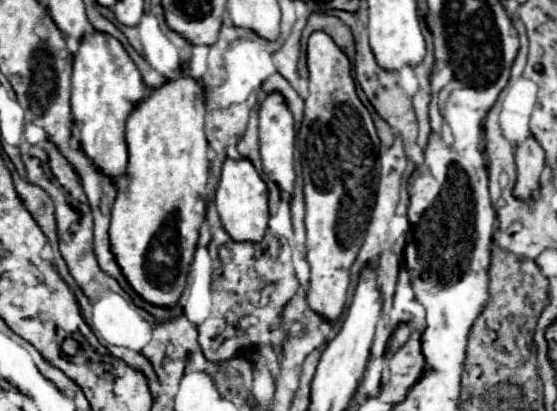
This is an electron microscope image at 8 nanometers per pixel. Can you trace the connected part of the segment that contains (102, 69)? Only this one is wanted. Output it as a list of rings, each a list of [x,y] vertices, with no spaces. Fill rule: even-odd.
[[[99,30],[83,38],[73,58],[73,80],[71,80],[71,110],[73,120],[81,134],[81,148],[93,160],[93,164],[117,180],[127,168],[127,140],[125,122],[133,106],[145,98],[147,88],[143,78],[125,52],[123,44]]]

